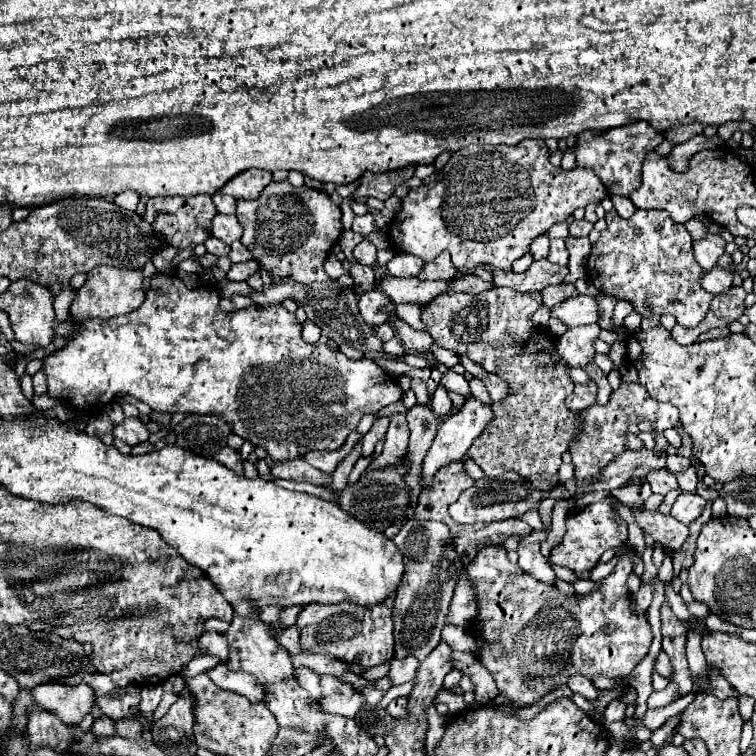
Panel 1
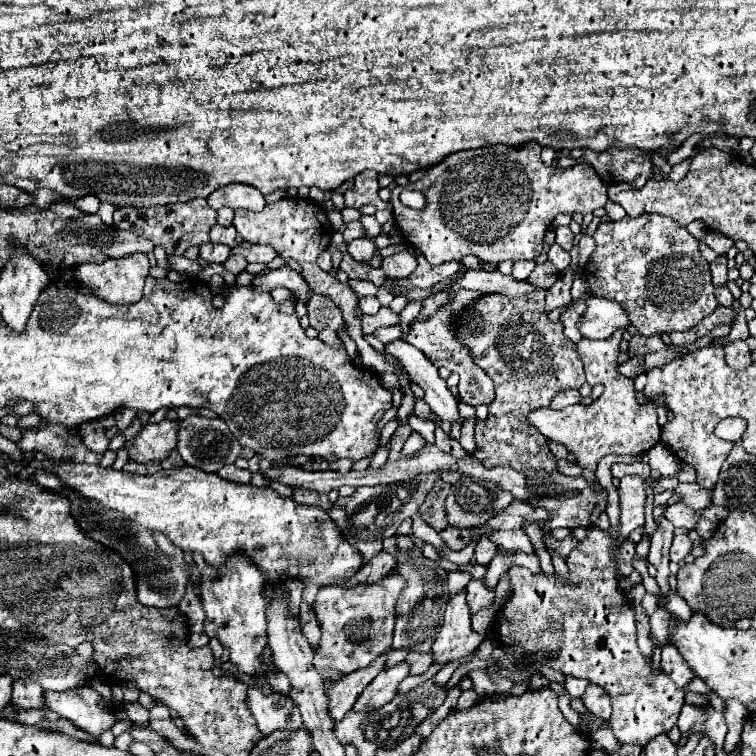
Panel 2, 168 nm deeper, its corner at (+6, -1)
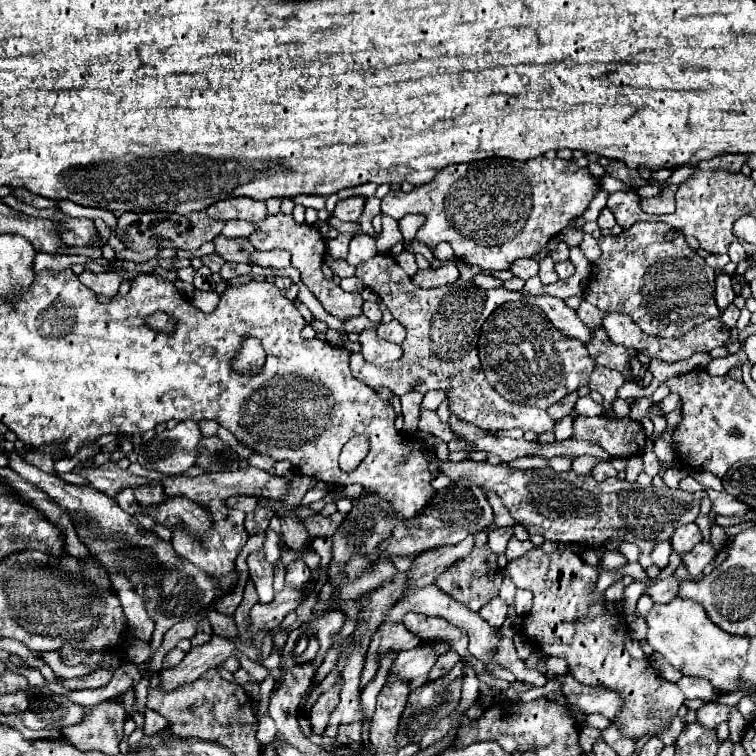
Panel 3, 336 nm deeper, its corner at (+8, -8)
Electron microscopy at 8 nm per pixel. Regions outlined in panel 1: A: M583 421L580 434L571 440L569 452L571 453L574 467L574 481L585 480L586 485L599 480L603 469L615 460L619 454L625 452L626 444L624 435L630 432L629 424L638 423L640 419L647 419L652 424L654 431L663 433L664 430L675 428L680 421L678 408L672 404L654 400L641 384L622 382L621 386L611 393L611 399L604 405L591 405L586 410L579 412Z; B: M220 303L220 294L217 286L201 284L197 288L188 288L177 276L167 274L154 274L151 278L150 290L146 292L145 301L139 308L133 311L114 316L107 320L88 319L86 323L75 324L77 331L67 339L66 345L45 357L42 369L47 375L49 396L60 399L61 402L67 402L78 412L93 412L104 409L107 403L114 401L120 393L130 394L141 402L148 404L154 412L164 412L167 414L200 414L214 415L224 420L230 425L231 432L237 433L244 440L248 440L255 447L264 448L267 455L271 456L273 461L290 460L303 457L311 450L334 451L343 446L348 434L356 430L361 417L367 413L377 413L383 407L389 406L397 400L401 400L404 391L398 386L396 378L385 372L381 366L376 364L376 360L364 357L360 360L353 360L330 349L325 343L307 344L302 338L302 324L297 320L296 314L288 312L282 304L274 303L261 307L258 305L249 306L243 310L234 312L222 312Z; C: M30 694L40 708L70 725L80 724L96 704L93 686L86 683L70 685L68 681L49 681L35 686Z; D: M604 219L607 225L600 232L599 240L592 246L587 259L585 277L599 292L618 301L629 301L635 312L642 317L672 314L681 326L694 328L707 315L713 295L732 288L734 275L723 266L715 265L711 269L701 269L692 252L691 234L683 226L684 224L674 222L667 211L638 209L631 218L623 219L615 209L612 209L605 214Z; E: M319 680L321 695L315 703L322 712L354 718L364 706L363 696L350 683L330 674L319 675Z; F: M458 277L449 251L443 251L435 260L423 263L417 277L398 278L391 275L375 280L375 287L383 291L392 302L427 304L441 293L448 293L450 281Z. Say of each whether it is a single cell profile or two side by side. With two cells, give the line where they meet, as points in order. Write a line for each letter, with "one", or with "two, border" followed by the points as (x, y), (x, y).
A: one
B: one
C: one
D: two, border (703, 270), (699, 278), (700, 285), (712, 295)
E: one
F: two, border (416, 277), (419, 279), (449, 281)

